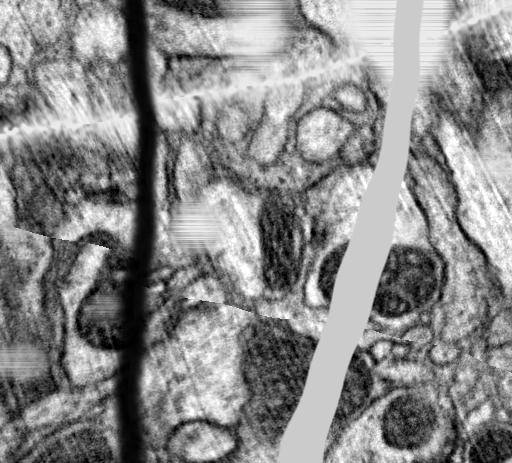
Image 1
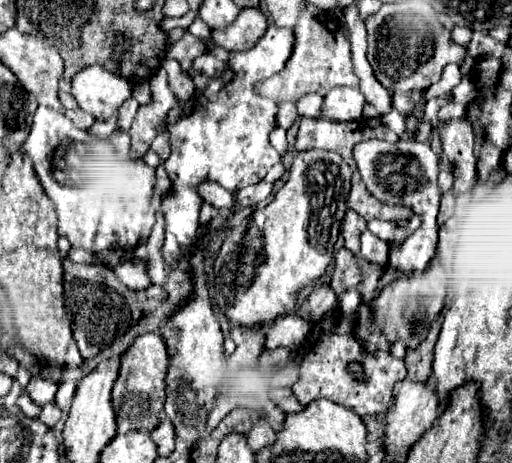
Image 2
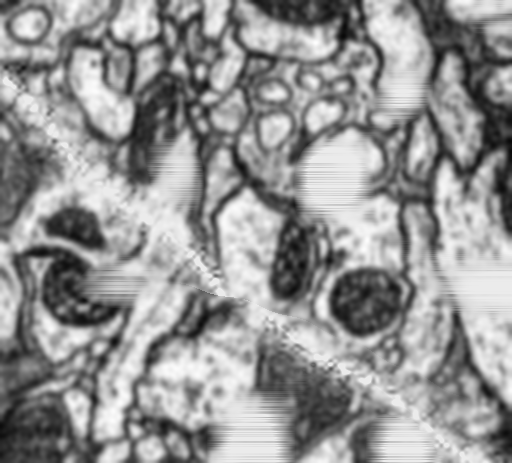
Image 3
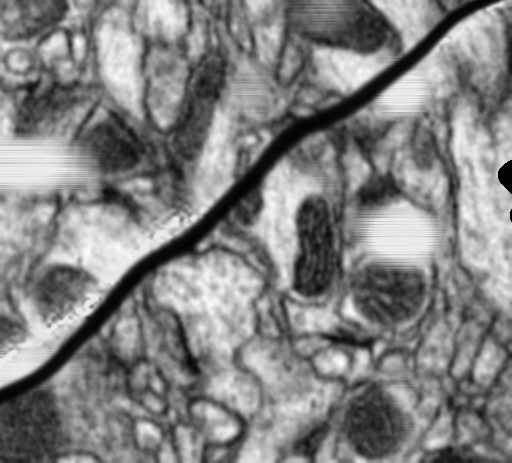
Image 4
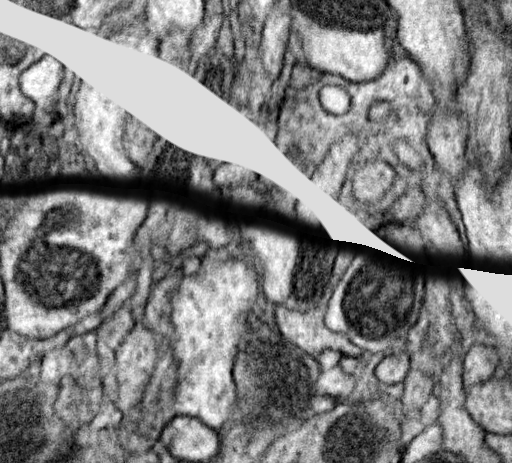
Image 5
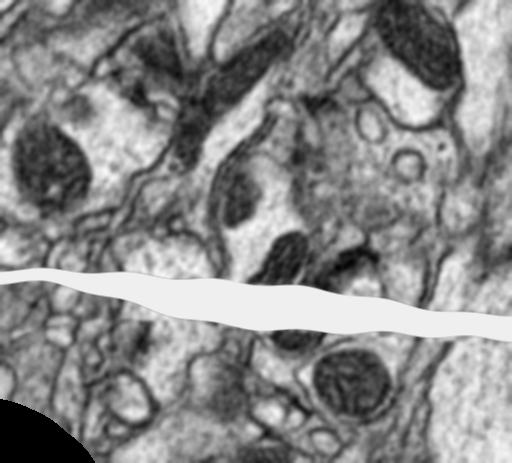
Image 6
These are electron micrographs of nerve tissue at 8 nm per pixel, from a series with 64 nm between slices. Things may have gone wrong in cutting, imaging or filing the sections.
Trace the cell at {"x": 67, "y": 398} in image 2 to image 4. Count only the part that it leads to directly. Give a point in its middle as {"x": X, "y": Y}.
{"x": 89, "y": 74}

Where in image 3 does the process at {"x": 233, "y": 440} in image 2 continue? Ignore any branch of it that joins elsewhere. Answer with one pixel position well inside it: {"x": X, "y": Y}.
{"x": 225, "y": 74}

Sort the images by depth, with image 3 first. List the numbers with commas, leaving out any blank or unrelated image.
3, 1, 5, 6, 4, 2

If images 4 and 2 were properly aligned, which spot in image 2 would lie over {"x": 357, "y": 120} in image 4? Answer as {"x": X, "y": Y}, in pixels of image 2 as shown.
{"x": 350, "y": 332}

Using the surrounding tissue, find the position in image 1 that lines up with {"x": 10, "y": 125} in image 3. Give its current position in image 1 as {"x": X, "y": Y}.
{"x": 9, "y": 160}

